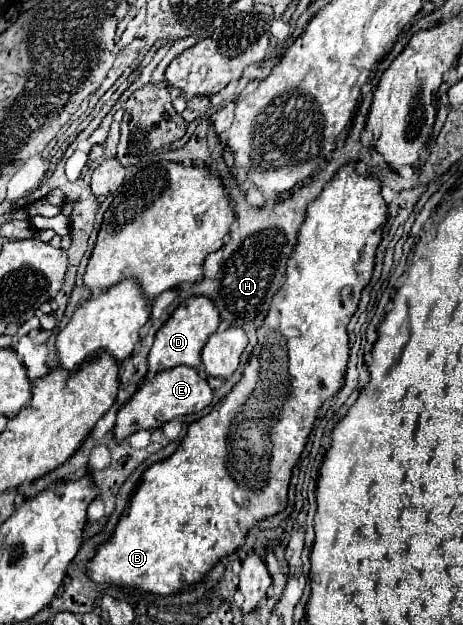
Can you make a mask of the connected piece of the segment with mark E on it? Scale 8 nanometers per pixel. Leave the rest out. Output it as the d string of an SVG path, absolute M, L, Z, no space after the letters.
M179 366L179 368L171 368L167 372L159 372L151 378L147 378L147 382L143 382L139 386L139 390L131 396L131 400L127 400L119 408L117 422L113 426L113 438L115 438L115 442L123 442L125 438L133 436L135 432L139 432L143 428L147 428L147 430L161 428L165 422L169 422L177 416L187 416L187 414L207 408L211 404L211 398L213 398L213 392L207 386L207 380L197 370Z

